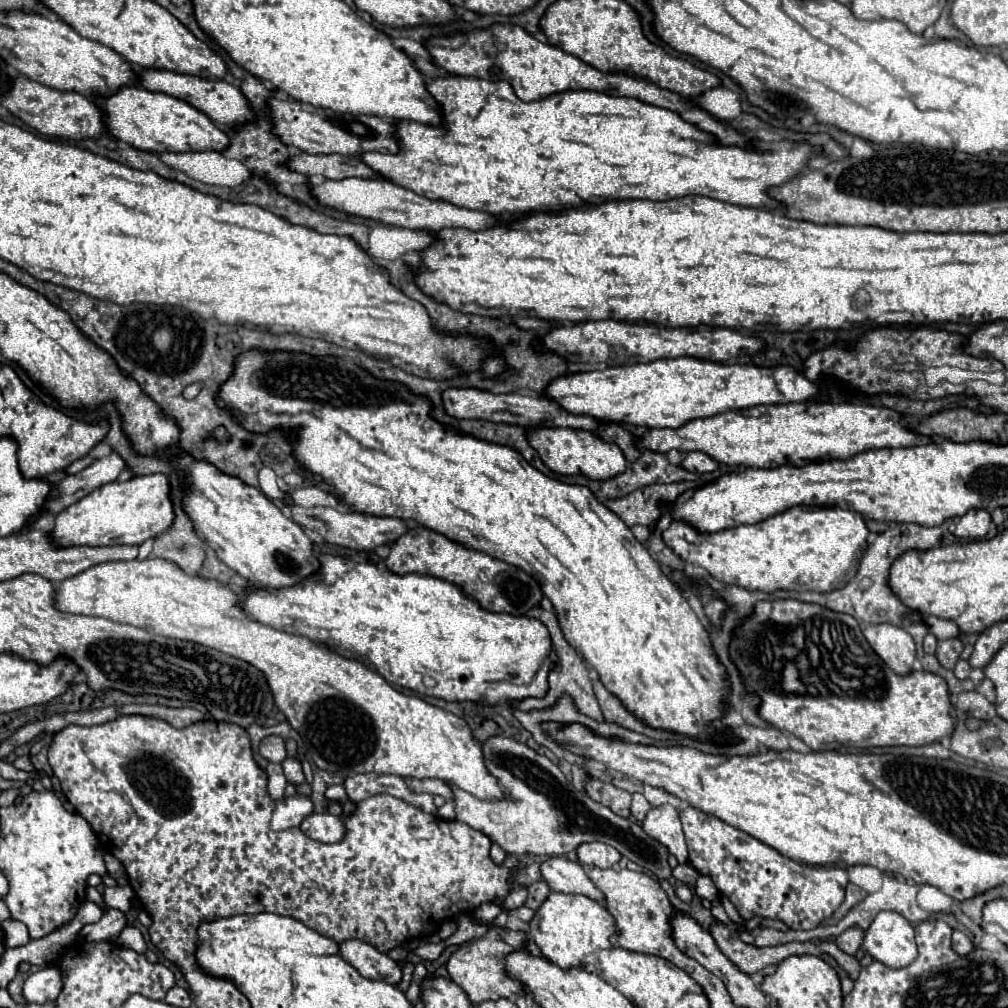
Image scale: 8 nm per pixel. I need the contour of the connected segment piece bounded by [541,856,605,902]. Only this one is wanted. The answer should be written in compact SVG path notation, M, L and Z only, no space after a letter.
M553 856L541 864L541 874L553 892L563 894L583 894L593 900L605 900L601 890L593 886L587 872L579 862Z

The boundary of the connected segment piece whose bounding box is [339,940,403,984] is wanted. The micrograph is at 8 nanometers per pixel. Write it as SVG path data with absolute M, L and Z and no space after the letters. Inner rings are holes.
M343 942L339 946L339 956L345 958L363 978L385 980L389 984L399 984L403 970L387 954L381 954L375 946L367 942Z

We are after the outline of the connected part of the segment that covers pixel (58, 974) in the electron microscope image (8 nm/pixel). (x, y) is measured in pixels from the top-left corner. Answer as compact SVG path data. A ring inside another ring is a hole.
M41 968L33 972L23 986L23 996L27 1002L45 1004L49 1000L55 1000L63 990L63 972L59 968Z

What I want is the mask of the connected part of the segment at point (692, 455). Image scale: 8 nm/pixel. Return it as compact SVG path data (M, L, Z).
M687 452L687 456L681 462L681 468L701 474L701 472L713 472L717 468L717 462L703 452Z

